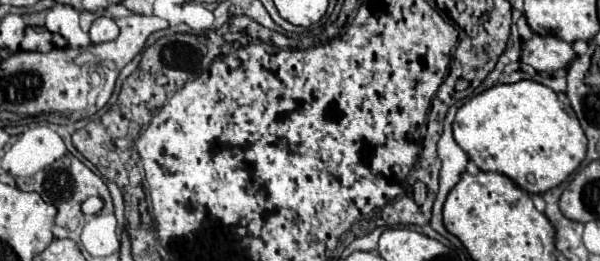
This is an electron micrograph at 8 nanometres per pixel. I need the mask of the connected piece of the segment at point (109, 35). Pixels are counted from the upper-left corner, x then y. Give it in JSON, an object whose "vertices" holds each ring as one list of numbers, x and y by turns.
{"vertices":[[97,18,89,30,89,36,91,36,91,42,93,44,101,44,101,42,111,42,115,40,119,34,119,26,115,24,113,18]]}

